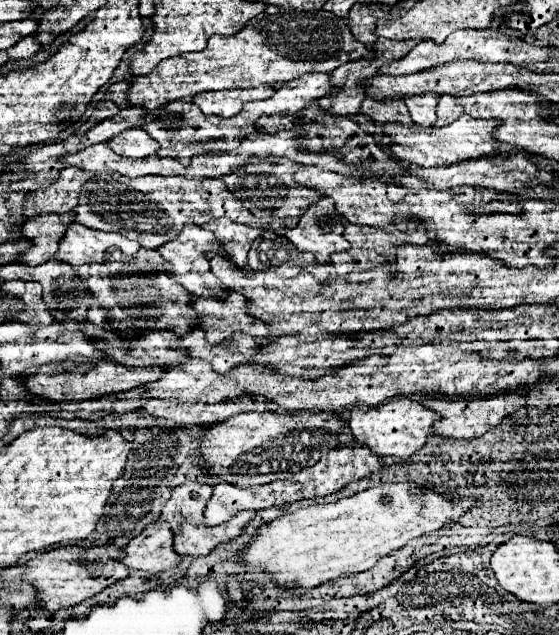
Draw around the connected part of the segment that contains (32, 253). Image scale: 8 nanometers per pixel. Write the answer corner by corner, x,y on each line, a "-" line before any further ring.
74,211
70,213
40,213
36,217
26,219
20,225
20,233
22,237
30,239
34,245
18,255
20,263
26,265
40,265
48,259
52,259
58,250
60,237
64,235
68,223
74,221

